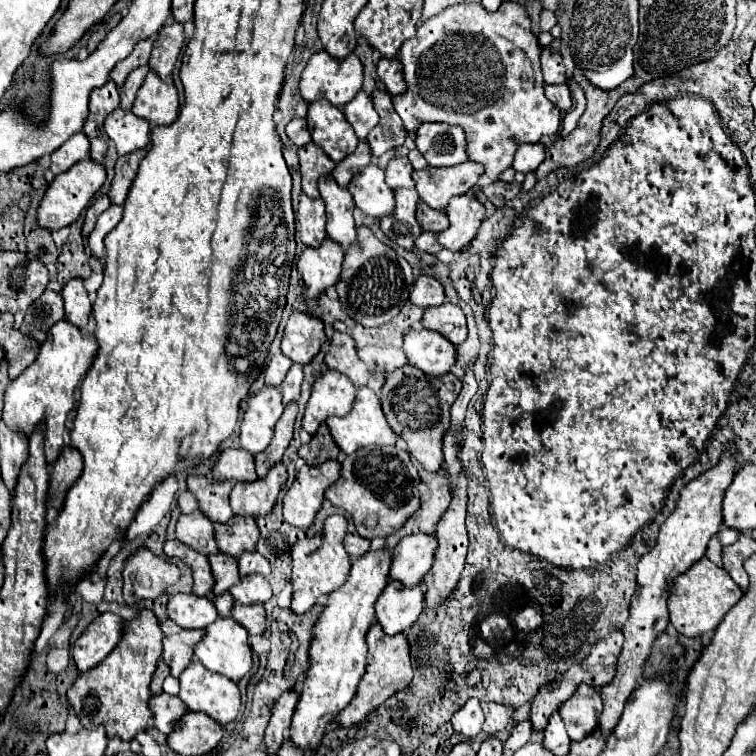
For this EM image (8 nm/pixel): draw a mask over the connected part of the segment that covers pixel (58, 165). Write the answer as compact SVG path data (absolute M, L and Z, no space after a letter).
M81 131L81 133L75 133L65 145L61 145L61 149L53 151L51 155L51 171L53 175L59 175L59 173L65 173L67 169L71 169L75 163L83 161L83 159L89 159L89 139L87 135Z

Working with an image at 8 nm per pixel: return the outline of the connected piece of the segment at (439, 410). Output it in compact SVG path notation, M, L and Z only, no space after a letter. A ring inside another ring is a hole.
M413 365L399 367L385 375L381 387L381 405L383 413L397 435L407 441L409 453L427 469L437 471L443 467L443 435L451 423L451 405L457 399L461 389L459 377L447 373L443 377L429 377ZM455 387L455 391L453 391Z

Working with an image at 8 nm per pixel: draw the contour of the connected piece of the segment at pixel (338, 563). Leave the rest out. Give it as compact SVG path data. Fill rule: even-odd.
M331 515L325 521L323 535L317 535L317 537L311 537L311 539L305 539L293 545L293 553L291 553L293 557L293 575L291 575L293 603L291 603L291 609L295 613L309 611L317 603L317 599L345 585L349 577L349 569L351 569L351 559L343 545L345 535L347 535L347 519L343 515Z

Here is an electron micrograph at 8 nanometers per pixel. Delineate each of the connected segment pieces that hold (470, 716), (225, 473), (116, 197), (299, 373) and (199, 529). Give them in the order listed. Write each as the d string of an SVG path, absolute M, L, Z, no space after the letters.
M469 699L459 711L455 711L451 717L451 725L457 733L461 733L467 739L477 737L483 727L483 711L479 707L479 701Z
M229 447L221 451L219 461L213 467L213 479L215 481L243 481L251 483L257 479L253 455L245 453L241 447Z
M145 149L137 151L137 153L129 153L129 157L119 157L117 165L115 165L115 177L109 189L109 199L113 205L123 205L125 197L129 193L129 187L137 175L139 163L145 157Z
M293 365L281 385L281 395L283 395L283 405L287 407L291 401L297 401L301 395L301 383L303 383L303 367Z
M201 511L179 517L177 541L181 541L183 545L187 545L193 551L207 555L207 557L219 551L215 537L213 537L213 523Z

